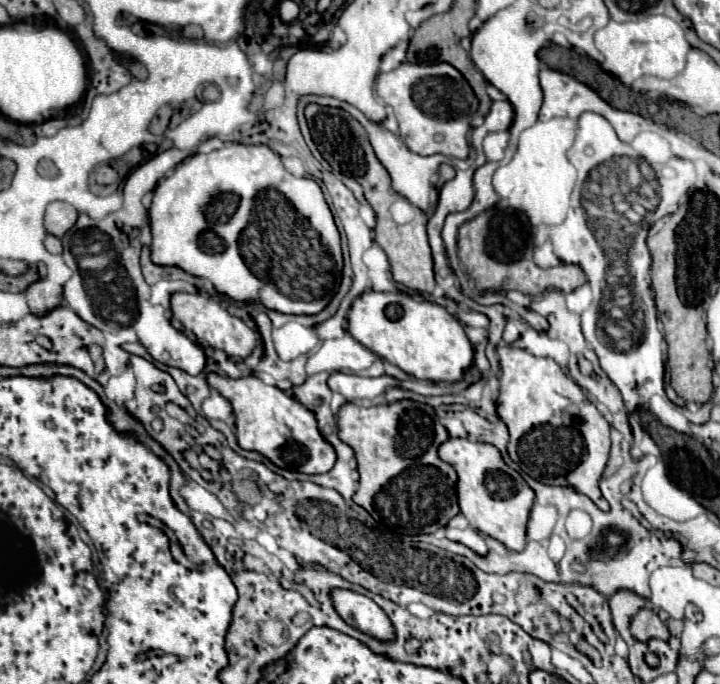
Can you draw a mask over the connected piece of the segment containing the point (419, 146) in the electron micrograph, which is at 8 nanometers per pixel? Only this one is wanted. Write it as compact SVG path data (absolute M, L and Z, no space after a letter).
M402 62L398 68L378 74L376 94L392 108L400 126L400 136L412 152L422 156L444 154L468 158L468 130L472 114L478 108L478 98L466 78L452 64L440 62L426 66Z

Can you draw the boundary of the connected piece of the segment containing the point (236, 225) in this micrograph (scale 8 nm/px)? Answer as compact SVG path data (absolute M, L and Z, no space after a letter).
M230 142L220 150L212 150L208 154L194 154L186 158L182 164L176 166L172 176L168 176L164 182L160 182L154 190L152 206L150 206L150 228L152 228L152 262L158 266L176 266L182 268L184 272L196 276L196 278L206 278L212 282L216 292L244 304L262 304L268 310L276 310L282 314L318 314L322 312L334 294L340 288L342 280L342 248L340 248L340 234L334 224L332 212L324 200L324 194L320 186L312 178L296 178L292 176L284 166L282 160L276 152L272 152L266 144L236 144Z

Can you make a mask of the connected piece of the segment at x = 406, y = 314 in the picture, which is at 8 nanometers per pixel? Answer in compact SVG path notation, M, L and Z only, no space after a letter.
M370 290L358 296L348 314L348 332L380 358L420 380L458 382L474 358L474 348L462 324L446 308L434 302L416 302L402 294Z

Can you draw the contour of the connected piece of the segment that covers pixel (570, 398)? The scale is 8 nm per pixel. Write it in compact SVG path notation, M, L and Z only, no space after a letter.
M510 346L498 348L498 358L502 368L498 414L510 430L510 458L534 480L554 486L574 486L600 510L608 512L610 506L598 488L610 452L608 420L554 360L538 358Z

